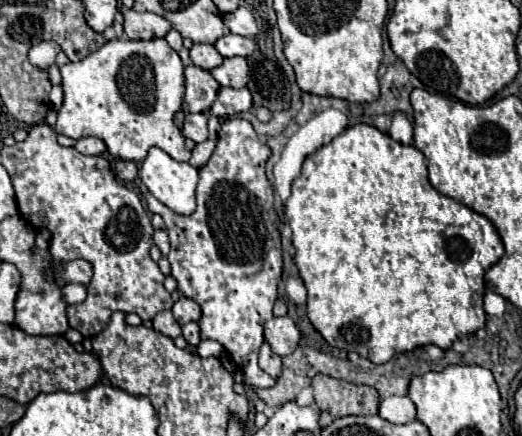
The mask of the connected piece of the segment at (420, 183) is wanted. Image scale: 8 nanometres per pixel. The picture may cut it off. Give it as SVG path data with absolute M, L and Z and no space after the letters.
M365 123L345 129L331 143L319 147L315 153L311 153L305 159L301 177L293 181L291 197L285 201L285 215L293 229L293 247L295 247L293 261L299 267L301 279L305 281L307 287L307 317L329 345L345 351L355 351L365 359L369 357L371 363L387 363L393 355L413 351L415 347L423 347L423 345L437 345L441 349L449 349L453 341L473 335L475 331L485 327L487 315L483 311L483 293L485 293L483 277L487 269L503 257L505 253L503 241L487 217L471 211L469 207L453 201L447 195L441 195L431 187L427 177L427 159L417 147L401 145L393 141L387 133L381 133L377 127Z

